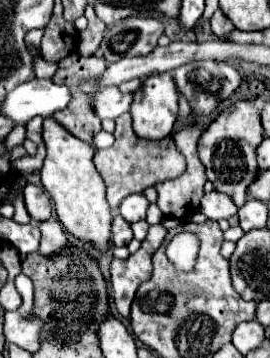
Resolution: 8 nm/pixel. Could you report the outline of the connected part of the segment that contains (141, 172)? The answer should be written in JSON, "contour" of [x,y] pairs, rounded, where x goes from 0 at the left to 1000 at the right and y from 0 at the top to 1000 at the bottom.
{"contour":[[[456,318],[426,341],[426,402],[411,413],[359,419],[344,436],[344,458],[396,520],[396,564],[419,587],[448,570],[463,547],[530,536],[537,525],[574,520],[581,508],[656,497],[685,475],[685,447],[633,385],[611,385],[596,397],[544,397],[530,385],[507,385],[485,358],[485,318]]]}

